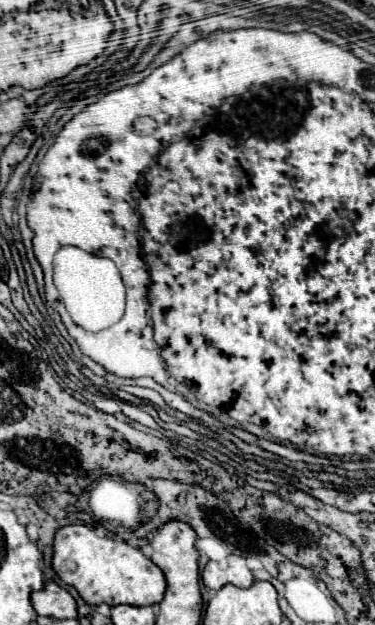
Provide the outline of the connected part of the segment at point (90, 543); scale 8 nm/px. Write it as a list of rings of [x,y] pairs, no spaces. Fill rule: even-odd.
[[[67,525],[55,533],[53,541],[53,571],[59,579],[77,589],[79,597],[97,607],[101,603],[115,605],[155,605],[163,599],[165,577],[149,557],[145,557],[137,547],[117,541],[113,537],[97,537],[87,525]]]

